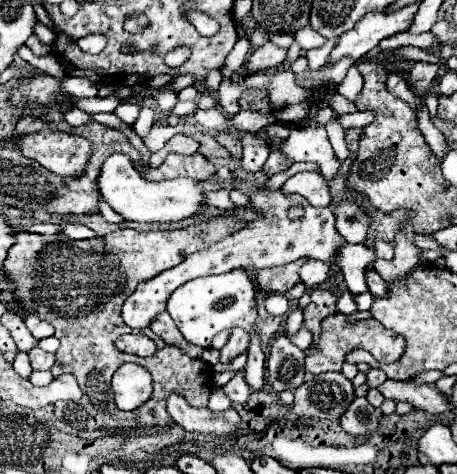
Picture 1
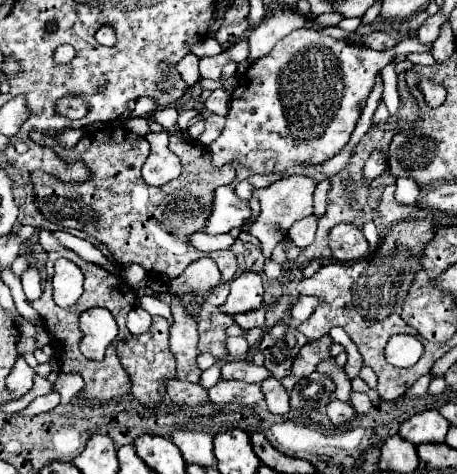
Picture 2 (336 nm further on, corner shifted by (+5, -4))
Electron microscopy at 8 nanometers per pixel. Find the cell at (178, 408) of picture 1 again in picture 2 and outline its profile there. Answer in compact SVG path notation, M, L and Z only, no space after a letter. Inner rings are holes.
M171 378L167 382L167 394L179 406L201 406L207 402L207 390L201 384Z

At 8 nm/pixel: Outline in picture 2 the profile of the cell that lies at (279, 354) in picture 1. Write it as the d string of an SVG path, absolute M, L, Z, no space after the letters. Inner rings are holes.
M285 322L275 324L259 344L259 350L265 354L265 368L271 376L289 376L291 364L303 344L307 344L307 338L295 326Z

